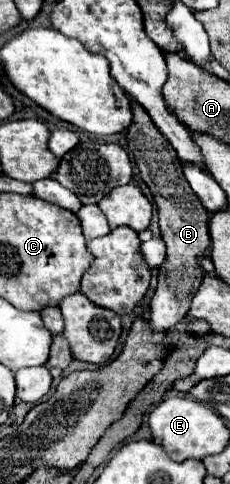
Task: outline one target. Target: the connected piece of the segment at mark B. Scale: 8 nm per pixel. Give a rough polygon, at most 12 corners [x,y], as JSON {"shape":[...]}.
{"shape":[[139,103],[125,131],[167,259],[151,301],[171,331],[205,277],[209,211]]}

